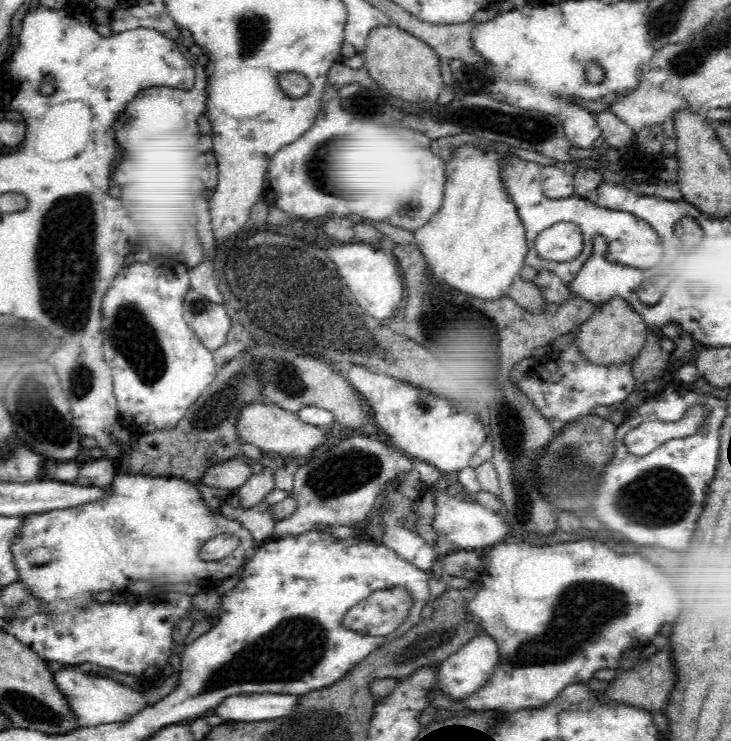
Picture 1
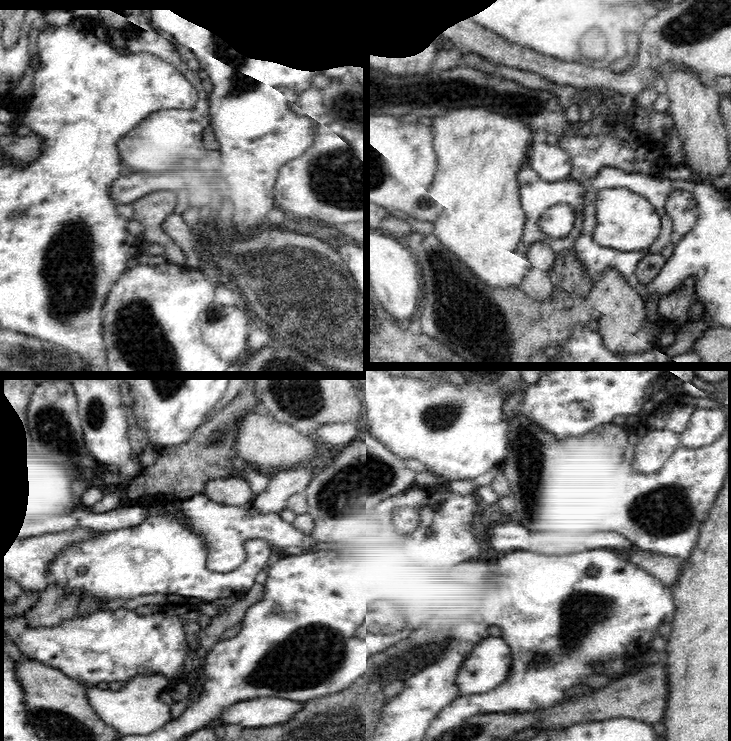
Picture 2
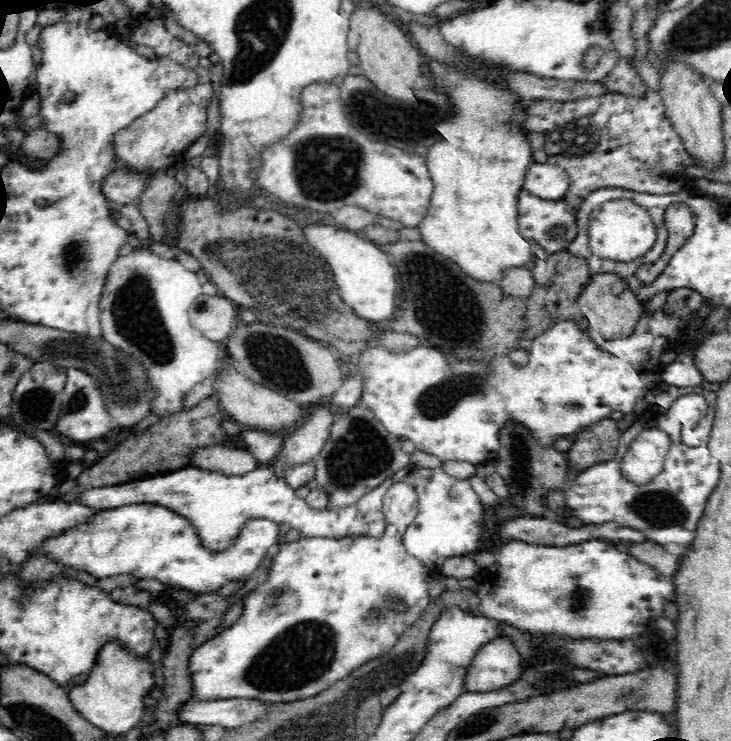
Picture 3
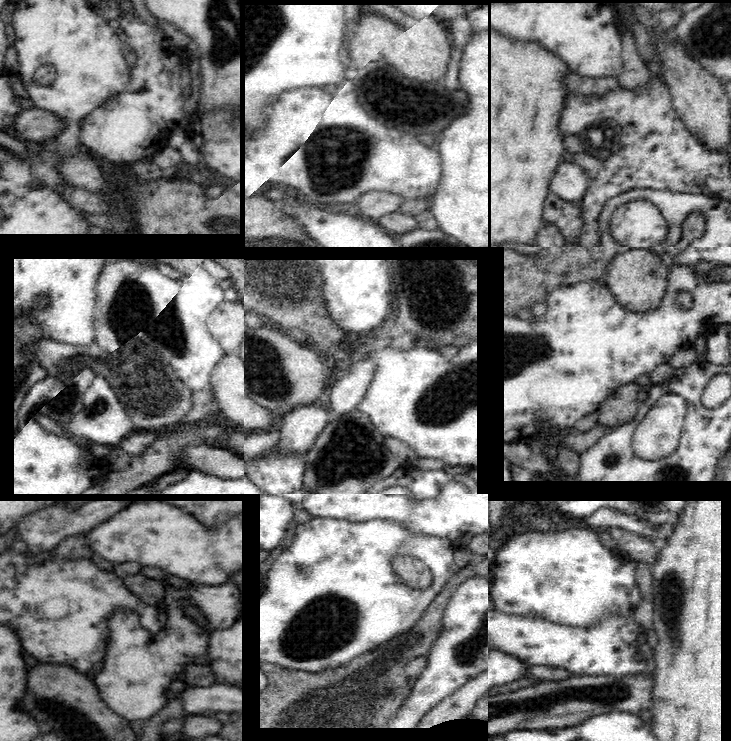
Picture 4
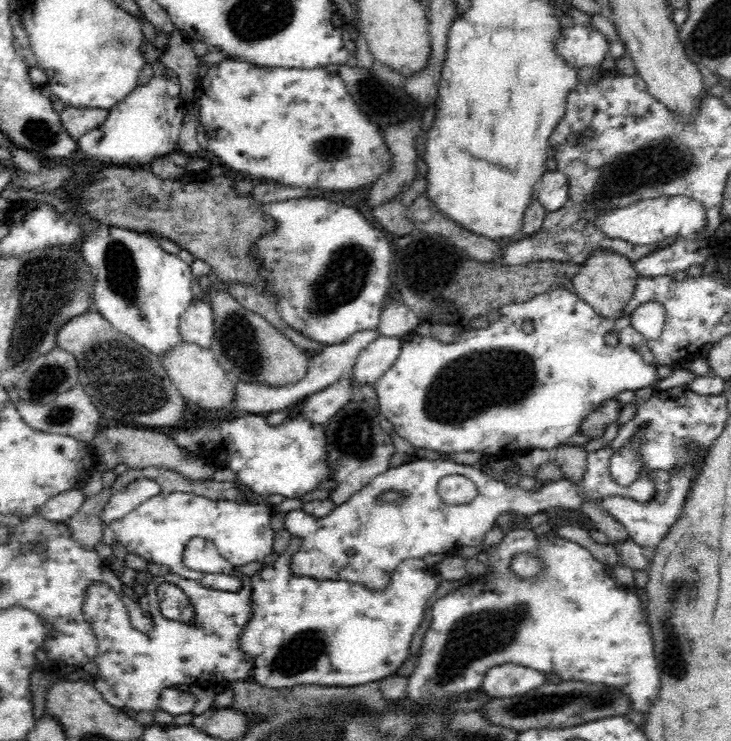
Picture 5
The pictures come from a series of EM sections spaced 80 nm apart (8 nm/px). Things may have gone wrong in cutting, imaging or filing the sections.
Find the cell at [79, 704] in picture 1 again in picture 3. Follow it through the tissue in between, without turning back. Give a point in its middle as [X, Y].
[111, 698]

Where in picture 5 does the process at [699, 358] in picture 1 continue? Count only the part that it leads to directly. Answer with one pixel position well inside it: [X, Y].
[730, 356]

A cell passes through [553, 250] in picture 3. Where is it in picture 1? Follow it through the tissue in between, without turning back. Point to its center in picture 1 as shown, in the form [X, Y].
[631, 241]

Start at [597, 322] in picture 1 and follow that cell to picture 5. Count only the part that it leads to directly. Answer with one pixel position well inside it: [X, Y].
[607, 282]

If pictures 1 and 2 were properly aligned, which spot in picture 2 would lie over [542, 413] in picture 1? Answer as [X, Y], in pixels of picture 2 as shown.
[556, 425]

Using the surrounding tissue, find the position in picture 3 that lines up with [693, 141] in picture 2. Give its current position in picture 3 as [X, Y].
[694, 154]

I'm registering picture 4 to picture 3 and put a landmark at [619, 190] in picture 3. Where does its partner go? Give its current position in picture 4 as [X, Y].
[637, 190]

